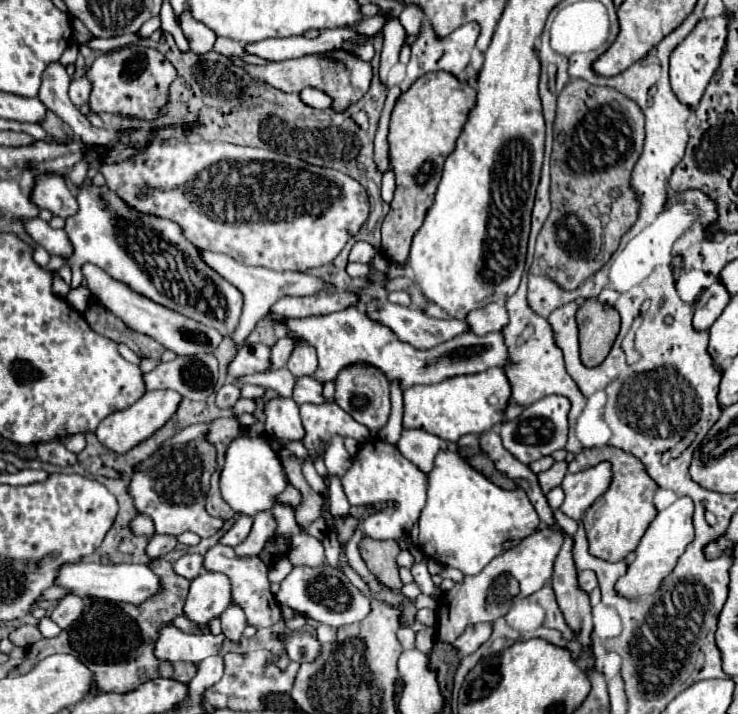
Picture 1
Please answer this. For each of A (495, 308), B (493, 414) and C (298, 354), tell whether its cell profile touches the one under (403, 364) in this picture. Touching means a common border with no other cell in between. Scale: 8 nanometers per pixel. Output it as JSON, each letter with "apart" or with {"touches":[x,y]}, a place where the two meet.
{"A":{"touches":[482,335]},"B":{"touches":[451,377]},"C":{"touches":[311,345]}}

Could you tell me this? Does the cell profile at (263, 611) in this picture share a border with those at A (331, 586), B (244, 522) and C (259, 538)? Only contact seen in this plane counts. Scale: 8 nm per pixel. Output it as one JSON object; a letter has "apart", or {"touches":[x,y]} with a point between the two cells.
{"A":{"touches":[277,601]},"B":{"touches":[225,544]},"C":{"touches":[242,556]}}

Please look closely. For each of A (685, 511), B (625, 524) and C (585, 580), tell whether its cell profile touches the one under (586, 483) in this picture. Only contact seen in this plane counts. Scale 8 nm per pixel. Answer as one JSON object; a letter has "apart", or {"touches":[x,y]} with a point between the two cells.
{"A":"apart","B":{"touches":[606,487]},"C":"apart"}

